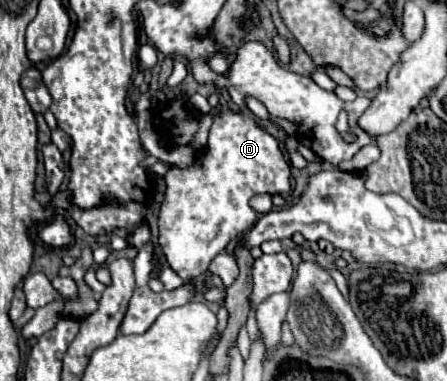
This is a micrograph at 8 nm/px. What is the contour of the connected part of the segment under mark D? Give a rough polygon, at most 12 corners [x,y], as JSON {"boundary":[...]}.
{"boundary":[[220,112],[170,168],[158,242],[180,278],[248,234],[256,194],[290,192],[278,140]]}

